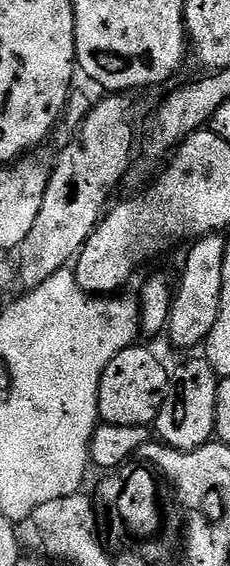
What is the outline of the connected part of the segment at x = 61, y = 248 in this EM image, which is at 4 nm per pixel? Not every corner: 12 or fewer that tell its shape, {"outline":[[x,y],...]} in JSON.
{"outline":[[106,95],[62,149],[28,239],[29,291],[67,268],[132,165],[138,113]]}

